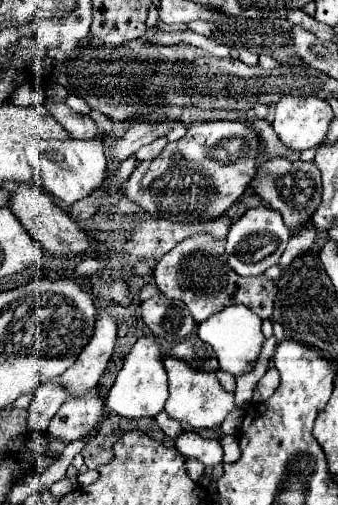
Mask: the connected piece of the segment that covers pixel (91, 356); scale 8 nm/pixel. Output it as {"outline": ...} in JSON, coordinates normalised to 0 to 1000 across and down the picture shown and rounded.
{"outline":[[[290,614],[284,646],[266,677],[237,697],[219,725],[207,725],[178,749],[183,760],[207,772],[207,784],[243,784],[278,768],[337,697],[343,677],[343,630]]]}

